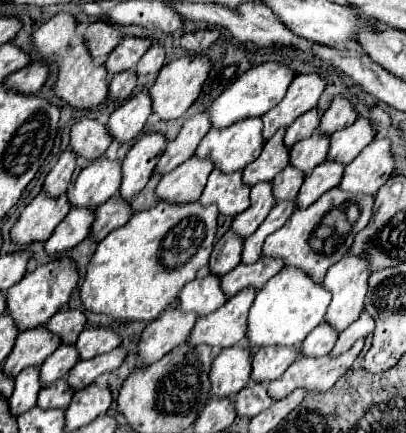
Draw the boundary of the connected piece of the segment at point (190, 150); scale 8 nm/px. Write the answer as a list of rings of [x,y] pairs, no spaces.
[[[200,111],[192,117],[188,117],[182,125],[182,131],[178,133],[178,137],[174,141],[168,143],[162,159],[158,161],[156,171],[160,173],[168,173],[174,167],[182,165],[186,159],[190,159],[198,147],[198,143],[202,141],[202,137],[210,131],[210,115],[208,111]]]

